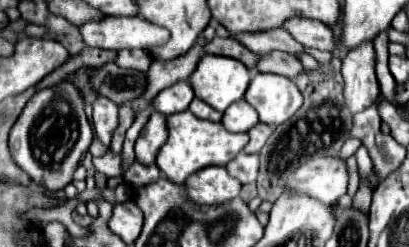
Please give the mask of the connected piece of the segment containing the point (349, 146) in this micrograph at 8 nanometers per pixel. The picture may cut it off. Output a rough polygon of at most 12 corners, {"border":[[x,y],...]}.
{"border":[[357,138],[347,139],[341,148],[340,159],[346,161],[361,144]]}

